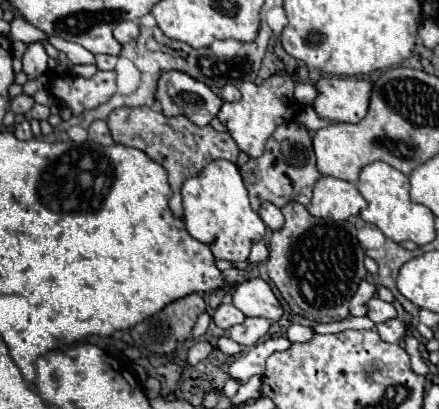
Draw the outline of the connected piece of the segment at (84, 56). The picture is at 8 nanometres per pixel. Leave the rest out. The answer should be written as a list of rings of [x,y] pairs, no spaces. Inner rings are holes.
[[[51,36],[47,42],[49,42],[51,46],[55,46],[57,50],[65,52],[67,58],[69,58],[69,62],[73,62],[73,64],[95,64],[95,56],[93,56],[89,50],[85,50],[81,44],[65,42],[65,40],[61,40],[59,36]]]

